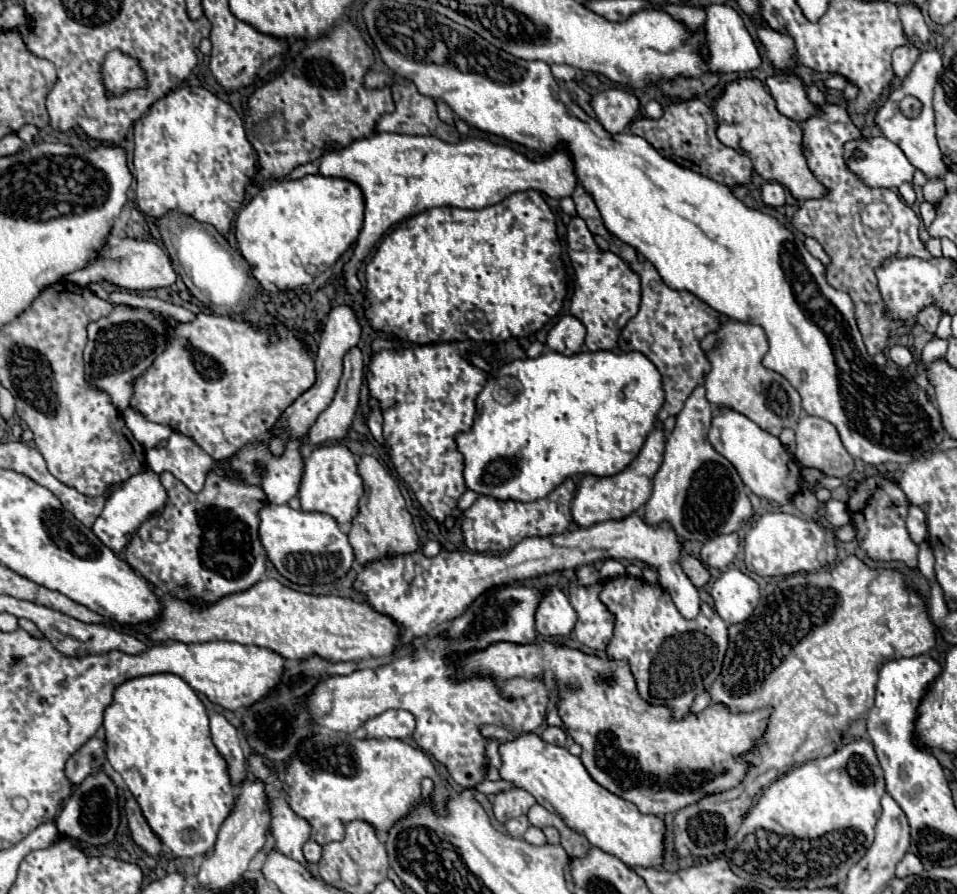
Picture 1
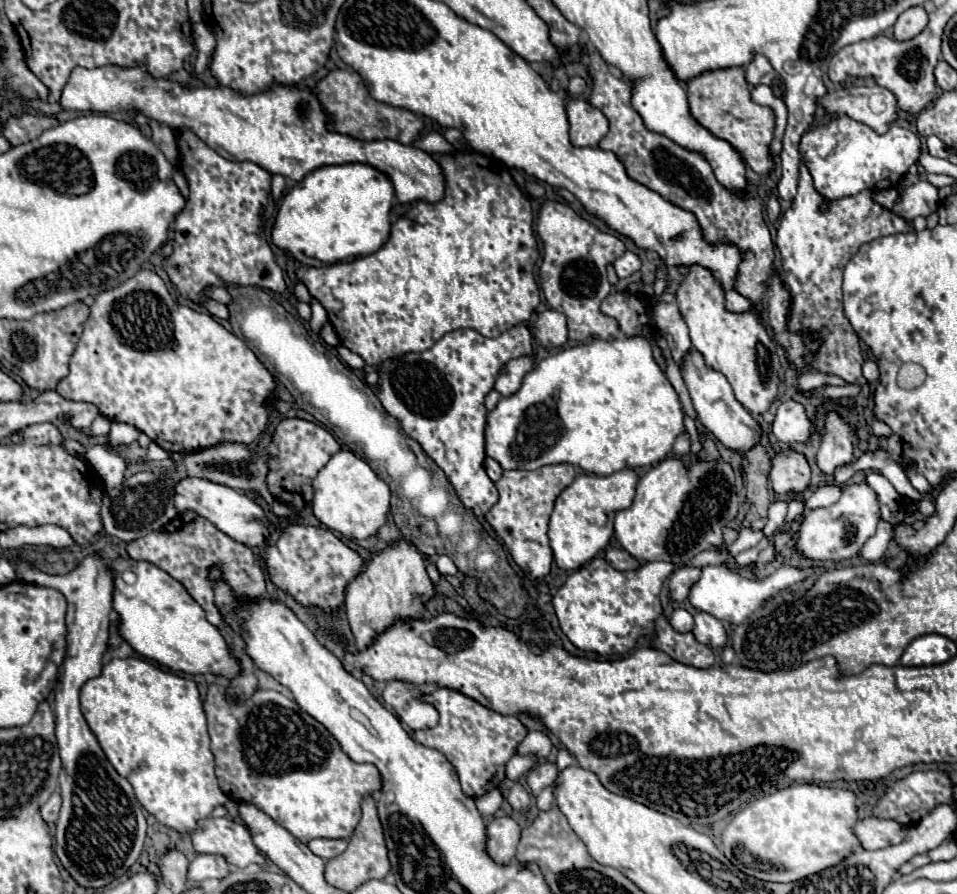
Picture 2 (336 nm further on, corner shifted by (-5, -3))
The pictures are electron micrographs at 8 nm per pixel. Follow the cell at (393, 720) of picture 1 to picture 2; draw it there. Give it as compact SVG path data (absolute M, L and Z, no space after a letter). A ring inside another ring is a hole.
M394 679L388 684L376 683L375 689L376 699L392 707L410 729L428 729L438 723L438 711L432 703L422 701L424 693L418 687Z

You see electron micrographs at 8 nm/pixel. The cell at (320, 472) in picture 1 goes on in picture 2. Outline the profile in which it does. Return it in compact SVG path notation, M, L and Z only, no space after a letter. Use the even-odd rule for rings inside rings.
M344 449L332 455L330 461L318 471L314 479L312 511L330 531L338 531L340 535L352 539L368 539L386 523L390 511L390 489L382 479L378 479L366 461Z

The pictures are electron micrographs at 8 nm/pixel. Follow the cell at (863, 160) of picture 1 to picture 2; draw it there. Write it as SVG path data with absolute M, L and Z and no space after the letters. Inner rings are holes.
M838 115L830 123L806 131L800 139L798 151L802 163L812 175L816 191L834 201L856 195L862 189L880 191L898 185L908 167L918 161L920 139L898 125L890 125L890 129L880 135L848 115Z

